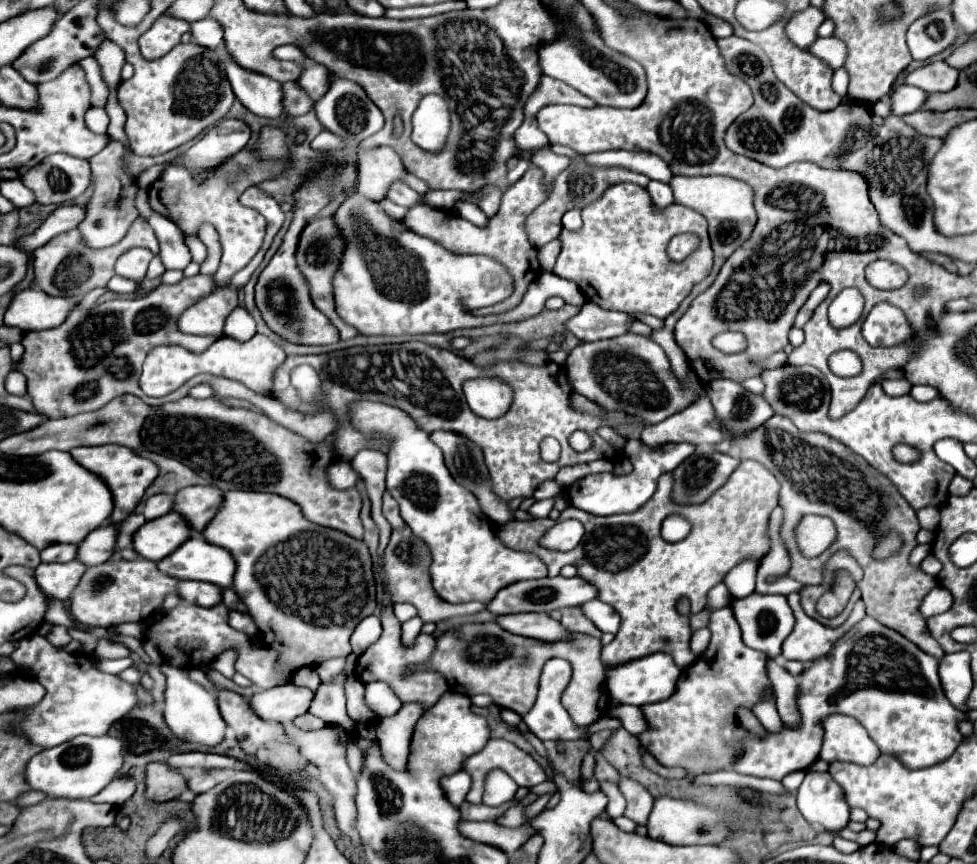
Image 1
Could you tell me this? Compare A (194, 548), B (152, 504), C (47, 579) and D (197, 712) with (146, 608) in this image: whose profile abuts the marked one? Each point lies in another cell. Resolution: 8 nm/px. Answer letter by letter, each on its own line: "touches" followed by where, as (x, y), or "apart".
A: touches (166, 573)
B: apart
C: touches (78, 583)
D: apart

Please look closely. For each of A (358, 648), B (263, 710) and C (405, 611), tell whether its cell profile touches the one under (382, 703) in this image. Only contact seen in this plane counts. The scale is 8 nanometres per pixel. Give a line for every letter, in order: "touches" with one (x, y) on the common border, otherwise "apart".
A: apart
B: apart
C: apart

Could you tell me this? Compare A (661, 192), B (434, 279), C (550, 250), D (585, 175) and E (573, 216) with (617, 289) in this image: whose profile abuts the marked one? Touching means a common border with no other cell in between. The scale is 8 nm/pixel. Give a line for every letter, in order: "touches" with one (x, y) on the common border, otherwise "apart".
A: touches (654, 205)
B: touches (571, 281)
C: touches (559, 253)
D: touches (599, 197)
E: touches (581, 223)

